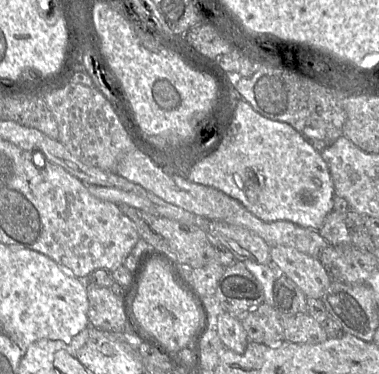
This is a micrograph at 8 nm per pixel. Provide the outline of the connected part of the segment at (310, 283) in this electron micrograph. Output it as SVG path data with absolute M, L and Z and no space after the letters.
M290 246L271 247L270 256L274 268L289 277L307 297L322 299L331 278L317 257Z

